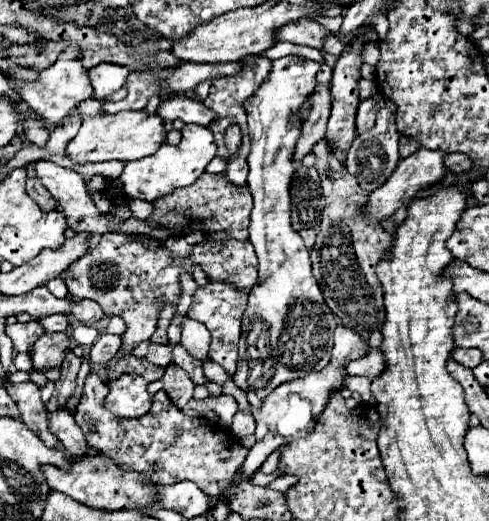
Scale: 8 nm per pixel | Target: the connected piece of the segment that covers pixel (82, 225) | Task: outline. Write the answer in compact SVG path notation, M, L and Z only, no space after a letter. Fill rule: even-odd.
M35 161L35 173L37 173L37 179L49 189L49 193L57 199L59 207L61 207L61 213L67 217L67 225L77 231L77 233L107 233L109 229L117 227L121 223L121 219L115 219L111 215L103 215L97 211L95 203L91 201L91 197L87 195L87 189L85 189L85 181L83 181L83 175L73 171L73 169L65 169L65 167L59 167L55 163L49 163L49 161Z

